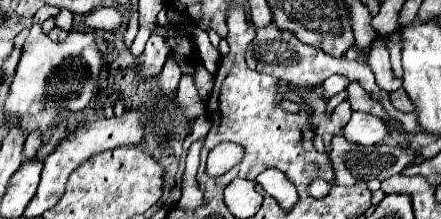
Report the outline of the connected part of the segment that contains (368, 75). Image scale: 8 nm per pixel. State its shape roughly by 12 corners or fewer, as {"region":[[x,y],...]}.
{"region":[[274,24],[256,28],[246,62],[292,86],[332,74],[360,82],[406,130],[416,114],[392,108],[368,64],[332,58]]}

